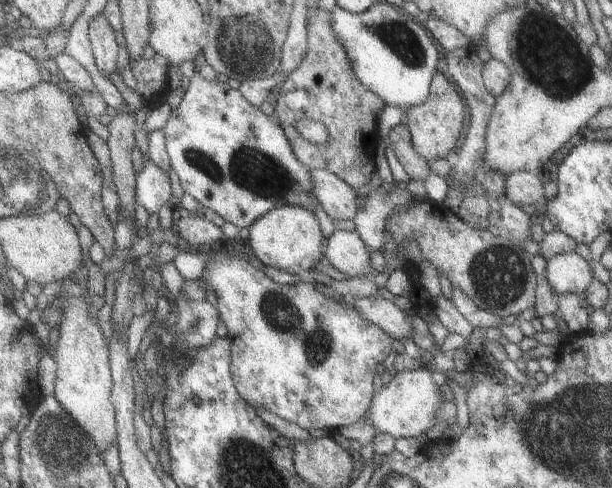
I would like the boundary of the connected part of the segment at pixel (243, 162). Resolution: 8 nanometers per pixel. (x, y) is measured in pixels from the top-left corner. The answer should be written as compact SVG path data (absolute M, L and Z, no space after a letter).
M198 72L191 79L191 86L185 93L180 106L173 109L173 114L163 129L167 136L167 148L169 149L170 161L172 163L171 167L178 173L185 193L202 203L205 209L214 210L226 222L231 222L240 228L253 227L254 223L257 223L258 219L262 218L262 215L269 214L271 210L274 210L274 207L284 205L284 203L297 204L298 207L306 207L314 210L312 199L314 197L316 198L316 196L313 193L313 179L310 176L309 169L294 156L292 147L290 147L290 141L286 139L286 135L284 135L281 124L278 123L276 117L265 115L262 111L260 107L256 107L256 105L246 99L241 89L234 89L227 82L222 83L222 81L218 80L204 79Z

